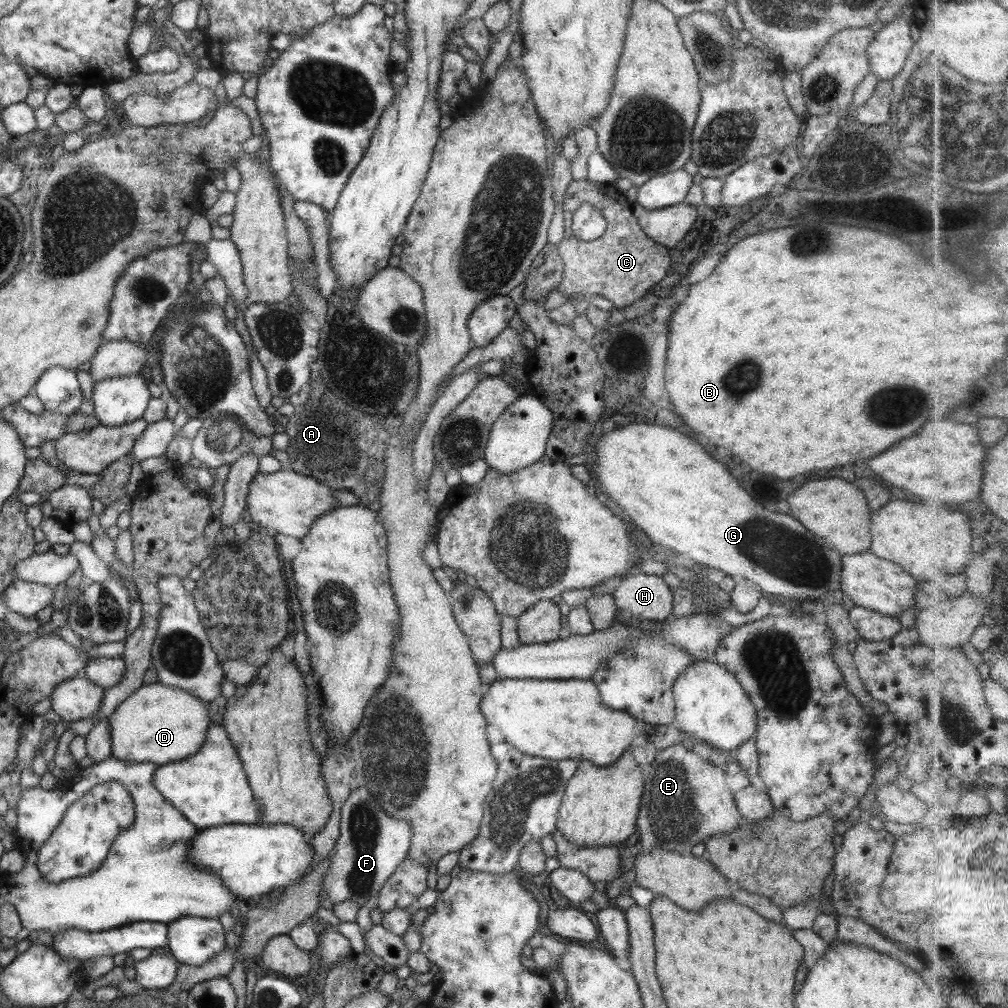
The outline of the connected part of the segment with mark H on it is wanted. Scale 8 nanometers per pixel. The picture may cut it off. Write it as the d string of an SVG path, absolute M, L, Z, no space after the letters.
M626 574L613 584L611 594L619 611L640 620L663 622L672 612L672 591L657 575Z

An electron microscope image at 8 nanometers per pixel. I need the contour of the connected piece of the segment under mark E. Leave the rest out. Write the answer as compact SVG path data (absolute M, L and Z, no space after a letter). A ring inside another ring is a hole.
M681 744L658 751L655 760L645 765L643 773L644 795L638 813L637 830L644 853L665 849L667 852L688 854L694 846L706 843L710 836L732 832L742 824L743 816L738 811L734 795L725 782L727 772L710 760L700 758Z

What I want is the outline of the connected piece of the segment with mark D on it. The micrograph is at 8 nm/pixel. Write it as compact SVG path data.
M160 682L144 684L110 716L112 758L127 763L152 762L162 766L194 757L206 741L211 726L209 708L202 699L184 689Z

